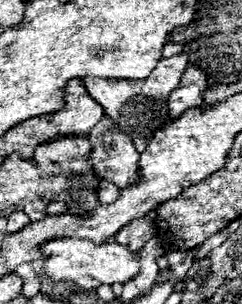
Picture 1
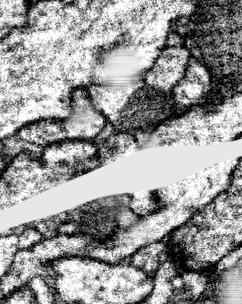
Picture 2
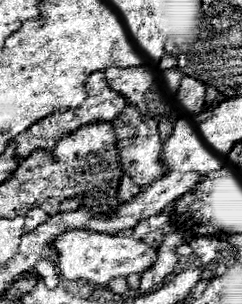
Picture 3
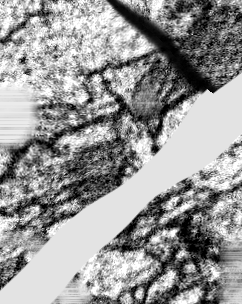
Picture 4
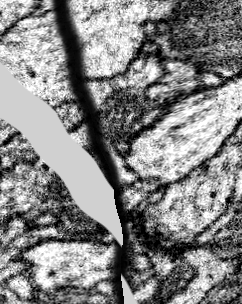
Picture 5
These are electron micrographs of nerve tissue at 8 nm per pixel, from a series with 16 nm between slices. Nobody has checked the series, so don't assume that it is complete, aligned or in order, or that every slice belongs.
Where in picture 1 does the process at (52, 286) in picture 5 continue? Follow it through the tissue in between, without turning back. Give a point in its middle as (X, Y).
(77, 260)

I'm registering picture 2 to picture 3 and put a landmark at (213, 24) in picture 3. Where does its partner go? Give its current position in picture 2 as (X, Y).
(219, 5)

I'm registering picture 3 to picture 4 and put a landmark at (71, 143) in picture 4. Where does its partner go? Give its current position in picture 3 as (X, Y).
(69, 149)

